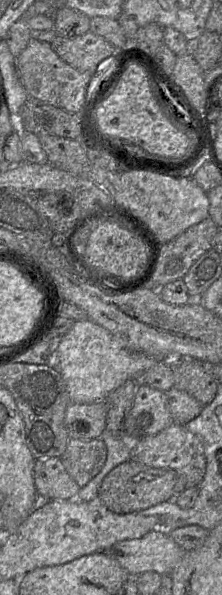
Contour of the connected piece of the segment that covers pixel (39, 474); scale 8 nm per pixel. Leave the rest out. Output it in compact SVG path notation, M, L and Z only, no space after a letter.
M58 457L35 460L33 479L40 501L73 500L80 489Z

